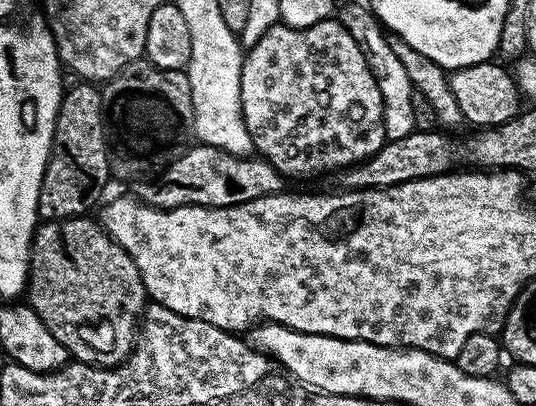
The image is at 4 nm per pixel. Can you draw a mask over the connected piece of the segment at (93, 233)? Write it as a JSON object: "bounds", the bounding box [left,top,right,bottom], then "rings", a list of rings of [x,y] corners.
{"bounds":[26,215,146,368],"rings":[[[87,215],[68,220],[46,220],[32,233],[32,263],[28,274],[26,303],[46,322],[46,330],[66,346],[69,357],[96,368],[114,368],[128,359],[136,344],[138,325],[146,307],[142,274],[134,266],[134,258],[126,254],[106,229]]]}

